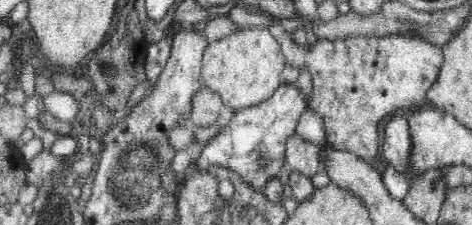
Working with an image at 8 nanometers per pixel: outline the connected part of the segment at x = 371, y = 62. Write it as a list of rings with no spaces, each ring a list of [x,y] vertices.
[[[279,21],[269,27],[272,35],[281,45],[286,58],[286,64],[295,68],[305,68],[311,74],[312,97],[309,108],[318,112],[324,120],[326,143],[336,150],[344,150],[362,159],[371,165],[380,157],[379,128],[389,114],[405,113],[417,110],[426,102],[426,94],[441,72],[443,55],[441,48],[433,46],[418,36],[391,36],[370,35],[367,37],[349,37],[335,40],[317,39],[315,44],[299,45],[291,39],[290,32],[283,28]]]

